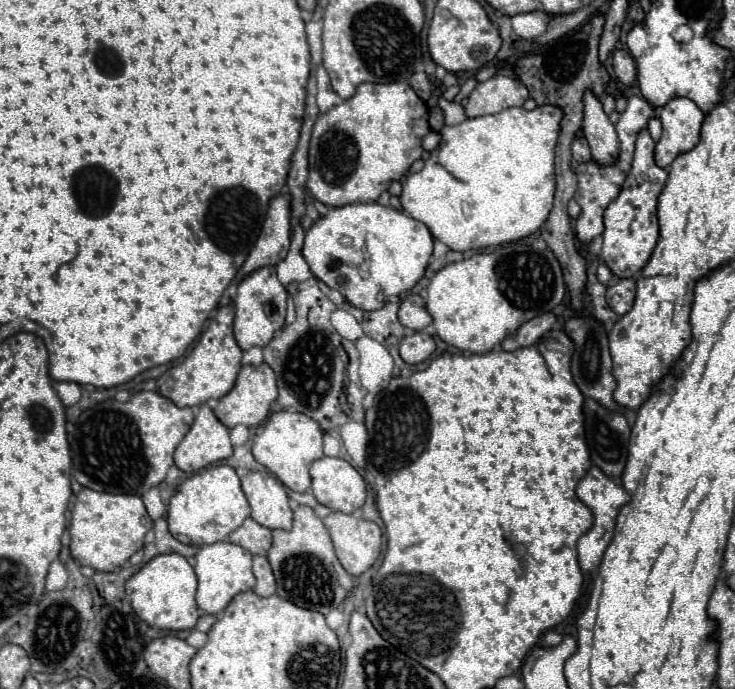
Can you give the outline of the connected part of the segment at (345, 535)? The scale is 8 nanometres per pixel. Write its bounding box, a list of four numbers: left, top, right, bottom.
[324,512,382,576]

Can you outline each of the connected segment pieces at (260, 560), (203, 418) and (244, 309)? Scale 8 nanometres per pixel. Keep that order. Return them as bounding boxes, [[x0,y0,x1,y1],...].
[[254,556,276,596],[174,404,230,472],[234,266,286,350]]

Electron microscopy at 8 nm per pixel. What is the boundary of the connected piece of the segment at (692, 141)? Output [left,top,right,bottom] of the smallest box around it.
[654,98,704,168]

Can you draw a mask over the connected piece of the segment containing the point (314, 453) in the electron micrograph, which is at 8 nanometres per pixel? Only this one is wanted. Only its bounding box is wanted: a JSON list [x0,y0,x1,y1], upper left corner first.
[252,412,322,492]

